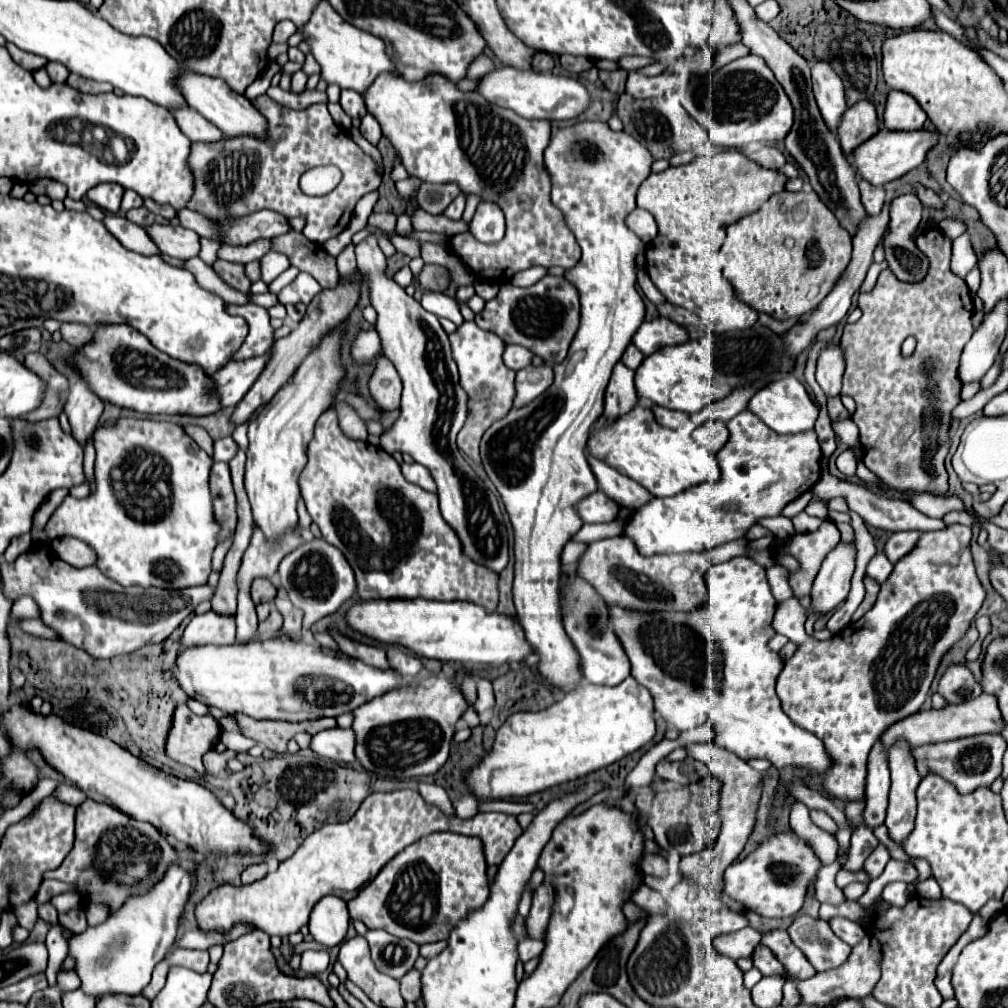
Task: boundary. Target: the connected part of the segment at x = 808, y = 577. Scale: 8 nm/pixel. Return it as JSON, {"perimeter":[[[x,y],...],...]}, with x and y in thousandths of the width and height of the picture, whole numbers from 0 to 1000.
{"perimeter":[[[817,517],[808,529],[792,529],[780,537],[780,547],[794,557],[794,566],[784,568],[784,582],[788,592],[802,590],[802,584],[817,557],[817,553],[831,541],[833,527],[825,517]]]}

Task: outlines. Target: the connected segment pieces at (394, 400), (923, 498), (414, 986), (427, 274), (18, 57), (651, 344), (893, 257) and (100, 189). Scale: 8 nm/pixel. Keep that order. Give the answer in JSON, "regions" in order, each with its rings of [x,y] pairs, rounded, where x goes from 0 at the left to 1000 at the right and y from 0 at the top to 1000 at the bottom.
{"regions":[[[[383,354],[375,358],[371,372],[367,376],[367,388],[371,398],[379,406],[395,406],[397,404],[397,392],[399,392],[399,376],[393,368],[393,364]]],[[[915,489],[915,491],[903,491],[901,497],[903,497],[911,507],[915,507],[917,511],[931,513],[931,515],[933,515],[937,509],[944,507],[944,505],[956,505],[956,499],[954,499],[950,493],[927,493],[927,491]]],[[[407,961],[397,971],[397,985],[399,985],[401,993],[415,993],[417,991],[417,963]]],[[[422,263],[416,273],[417,288],[411,292],[411,296],[417,300],[420,289],[426,287],[429,290],[439,290],[445,285],[446,276],[442,269],[437,269],[434,263]]],[[[6,43],[6,49],[8,49],[10,57],[12,57],[20,66],[24,66],[24,68],[28,68],[28,70],[42,68],[42,66],[48,63],[48,61],[46,61],[46,57],[38,57],[38,55],[26,53],[26,51],[18,49],[18,47],[16,47],[16,45],[12,45],[12,43]]],[[[653,314],[649,318],[639,318],[635,326],[629,330],[627,340],[633,342],[633,346],[643,354],[649,348],[663,344],[663,342],[675,342],[683,338],[683,330],[679,324],[667,320],[665,316]]],[[[897,191],[883,199],[883,233],[877,239],[877,247],[879,247],[879,257],[883,261],[883,269],[891,273],[891,277],[895,279],[913,279],[921,267],[919,255],[911,249],[909,241],[905,239],[905,231],[915,217],[915,209],[917,203],[911,199],[907,191]]],[[[101,182],[101,184],[95,184],[93,188],[89,188],[89,191],[85,195],[93,203],[97,203],[99,207],[103,207],[107,211],[117,211],[121,193],[123,193],[121,184],[117,184],[117,182]]]]}

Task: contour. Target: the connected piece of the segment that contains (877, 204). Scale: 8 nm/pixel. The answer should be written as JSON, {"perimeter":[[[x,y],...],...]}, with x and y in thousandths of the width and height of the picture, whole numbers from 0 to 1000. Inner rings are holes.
{"perimeter":[[[853,180],[853,193],[855,193],[855,203],[863,213],[873,213],[877,199],[875,199],[875,186],[867,186],[861,180]]]}

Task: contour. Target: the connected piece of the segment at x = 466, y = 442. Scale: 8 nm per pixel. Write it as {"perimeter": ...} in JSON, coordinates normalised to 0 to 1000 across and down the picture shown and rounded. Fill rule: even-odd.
{"perimeter":[[[460,318],[448,332],[446,332],[446,340],[448,340],[448,350],[450,350],[450,358],[454,362],[456,368],[456,378],[458,384],[462,386],[464,394],[466,394],[466,410],[464,410],[464,418],[458,424],[458,428],[454,430],[454,443],[472,459],[476,459],[476,451],[474,451],[474,441],[476,436],[480,432],[480,428],[494,416],[500,414],[508,400],[510,400],[510,386],[512,386],[512,368],[504,366],[498,358],[498,346],[500,346],[500,338],[490,332],[488,328],[480,328],[476,326],[470,318]]]}

